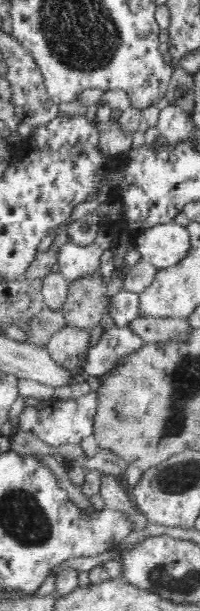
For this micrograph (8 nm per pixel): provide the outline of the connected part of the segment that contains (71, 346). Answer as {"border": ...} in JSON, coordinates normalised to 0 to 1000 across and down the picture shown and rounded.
{"border":[[[320,535],[250,553],[220,570],[280,601],[355,609],[380,601],[410,602],[445,573],[440,556],[440,543]]]}

